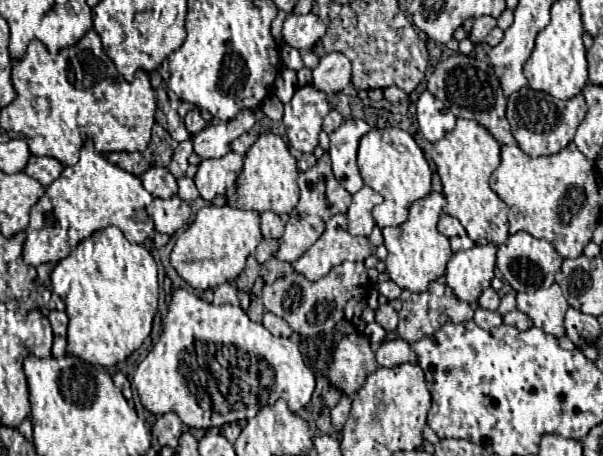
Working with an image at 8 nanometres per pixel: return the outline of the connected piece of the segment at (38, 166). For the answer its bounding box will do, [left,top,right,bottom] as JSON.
[24,156,62,186]

